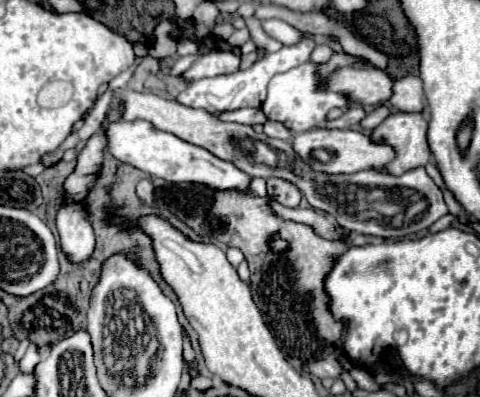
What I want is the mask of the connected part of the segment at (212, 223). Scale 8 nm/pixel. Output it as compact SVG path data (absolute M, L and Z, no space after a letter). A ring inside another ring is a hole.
M152 177L140 181L136 193L144 205L172 211L192 227L194 233L220 241L226 247L238 247L244 253L252 273L252 297L286 361L296 371L312 373L320 379L336 379L342 373L342 367L336 361L336 357L344 355L338 341L342 325L336 323L328 311L328 297L322 291L322 279L330 271L334 257L346 249L346 243L320 239L310 227L282 221L272 215L272 207L268 205L270 197L256 197L238 191L214 191L196 183L184 183L176 189L176 185L158 183ZM276 231L290 243L290 249L280 255L272 253L266 245L266 239Z

